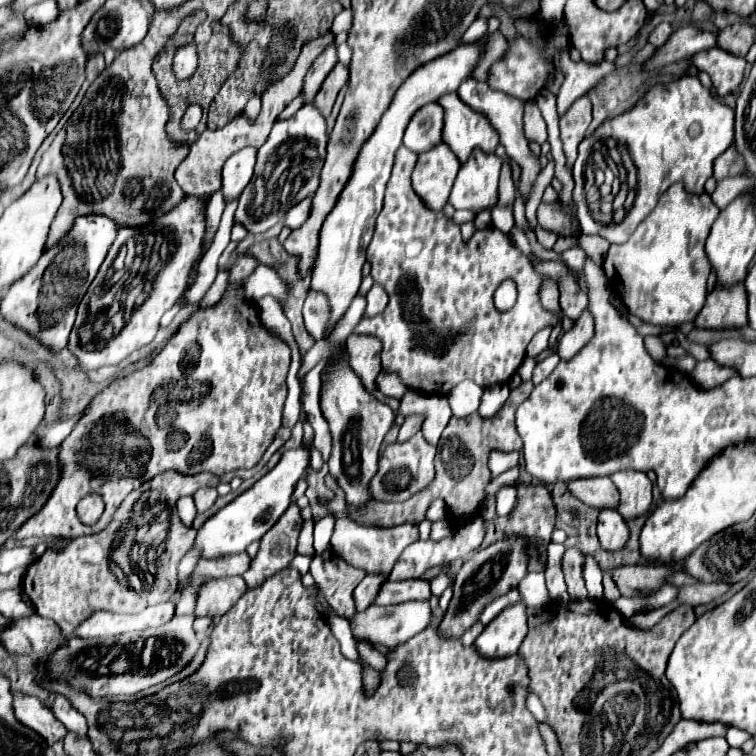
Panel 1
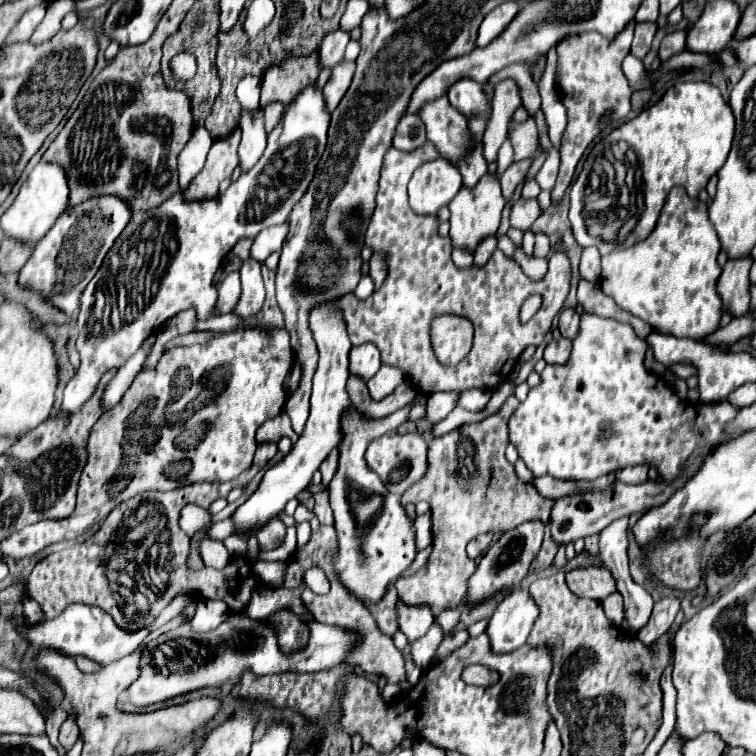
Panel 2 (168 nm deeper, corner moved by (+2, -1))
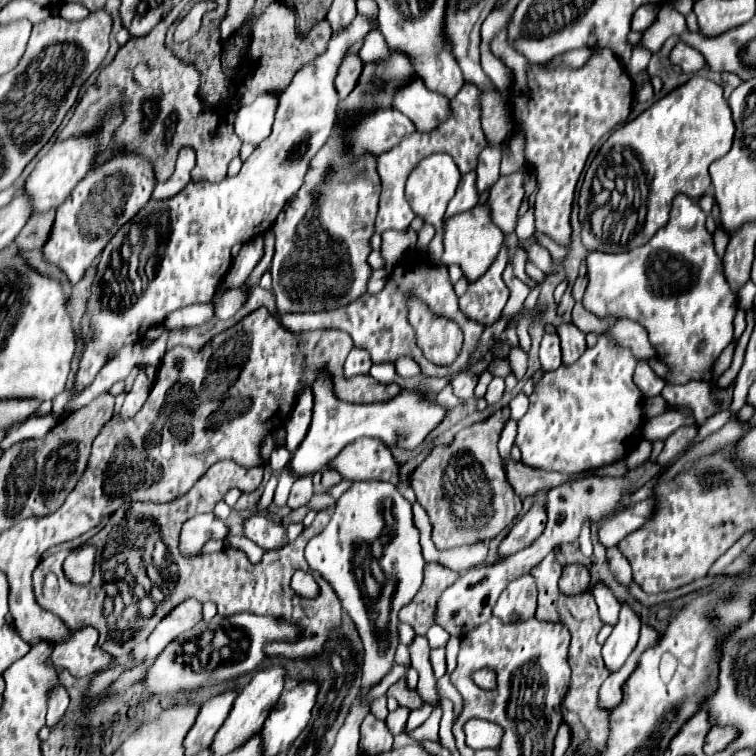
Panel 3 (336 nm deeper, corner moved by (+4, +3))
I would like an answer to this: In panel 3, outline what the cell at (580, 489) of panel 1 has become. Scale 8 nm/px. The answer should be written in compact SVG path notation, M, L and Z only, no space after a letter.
M503 459L503 463L505 463L505 471L509 475L509 483L519 497L527 497L527 495L533 495L535 491L539 491L539 471L537 469L527 467L513 459Z

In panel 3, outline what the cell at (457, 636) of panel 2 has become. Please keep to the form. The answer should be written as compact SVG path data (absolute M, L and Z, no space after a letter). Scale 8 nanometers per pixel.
M433 649L431 651L431 665L433 665L433 673L437 679L441 679L445 675L445 649Z

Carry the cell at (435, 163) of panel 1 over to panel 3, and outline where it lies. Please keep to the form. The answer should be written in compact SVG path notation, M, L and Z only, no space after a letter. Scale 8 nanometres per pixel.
M433 153L433 155L421 159L407 179L407 201L413 209L413 213L417 217L421 217L425 223L435 225L435 236L428 247L429 261L432 264L438 263L444 253L442 218L449 205L449 199L453 199L453 195L455 195L459 179L461 179L461 175L459 175L457 165L445 153Z

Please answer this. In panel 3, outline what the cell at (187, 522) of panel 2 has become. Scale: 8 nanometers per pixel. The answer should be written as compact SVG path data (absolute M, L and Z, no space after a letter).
M213 513L197 515L183 525L179 551L185 557L197 557L197 555L201 555L201 547L207 541L219 539L219 537L227 537L225 523L221 519L217 519Z

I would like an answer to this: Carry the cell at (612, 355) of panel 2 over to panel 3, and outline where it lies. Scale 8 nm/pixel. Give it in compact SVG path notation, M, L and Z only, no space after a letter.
M599 335L597 345L587 349L577 363L571 367L559 367L557 371L543 373L541 381L535 385L533 395L529 397L531 405L527 415L519 421L517 447L521 449L521 461L529 467L557 471L563 475L575 475L603 465L611 465L621 457L627 457L629 451L637 445L643 427L643 407L641 391L633 383L635 357L629 349L615 347L607 335Z

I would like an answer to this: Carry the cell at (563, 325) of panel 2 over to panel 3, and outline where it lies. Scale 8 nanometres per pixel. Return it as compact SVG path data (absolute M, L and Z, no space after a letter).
M563 323L557 329L557 335L561 339L561 351L563 351L563 365L573 365L585 351L585 333L579 331L573 323Z

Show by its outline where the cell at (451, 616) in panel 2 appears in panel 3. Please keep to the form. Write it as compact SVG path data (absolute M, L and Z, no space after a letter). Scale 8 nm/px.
M431 627L431 629L427 631L427 635L425 635L425 637L429 639L429 645L431 645L431 649L445 647L445 643L449 641L449 633L447 633L445 629L441 629L441 627Z

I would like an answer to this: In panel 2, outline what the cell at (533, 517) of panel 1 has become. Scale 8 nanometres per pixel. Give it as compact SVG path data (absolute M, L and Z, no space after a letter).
M511 395L497 413L479 423L467 423L447 435L435 437L429 443L429 471L419 483L401 495L401 505L417 505L419 501L431 505L433 553L425 569L395 583L399 597L405 603L429 603L433 615L439 615L445 607L457 607L465 597L467 579L475 571L475 561L465 553L467 543L475 535L483 531L505 533L525 521L549 523L555 501L541 497L531 483L517 479L513 465L505 459L505 449L509 445L507 421L517 407L519 399Z

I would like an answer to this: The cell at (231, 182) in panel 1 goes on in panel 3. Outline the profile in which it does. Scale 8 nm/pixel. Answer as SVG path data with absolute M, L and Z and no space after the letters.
M263 93L251 105L239 109L235 117L235 133L241 141L259 145L271 133L277 99L279 93Z

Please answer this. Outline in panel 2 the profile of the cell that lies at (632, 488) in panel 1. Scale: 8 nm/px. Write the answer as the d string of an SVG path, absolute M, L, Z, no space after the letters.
M637 465L637 467L625 467L623 471L617 471L617 481L627 483L627 485L639 485L647 483L647 465Z

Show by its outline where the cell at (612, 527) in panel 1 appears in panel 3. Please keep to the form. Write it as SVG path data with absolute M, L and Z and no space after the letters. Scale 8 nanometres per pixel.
M623 605L619 623L603 645L603 661L611 673L619 671L623 667L623 663L627 661L627 657L631 655L631 651L635 649L635 645L639 641L639 629L641 629L639 617L635 615L633 609Z

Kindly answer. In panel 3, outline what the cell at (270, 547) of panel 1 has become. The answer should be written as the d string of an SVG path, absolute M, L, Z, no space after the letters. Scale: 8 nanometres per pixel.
M261 513L259 515L251 515L249 519L245 519L243 521L243 529L245 529L245 537L251 539L263 551L279 549L279 547L283 547L287 543L283 523L275 523L275 521L267 519Z

